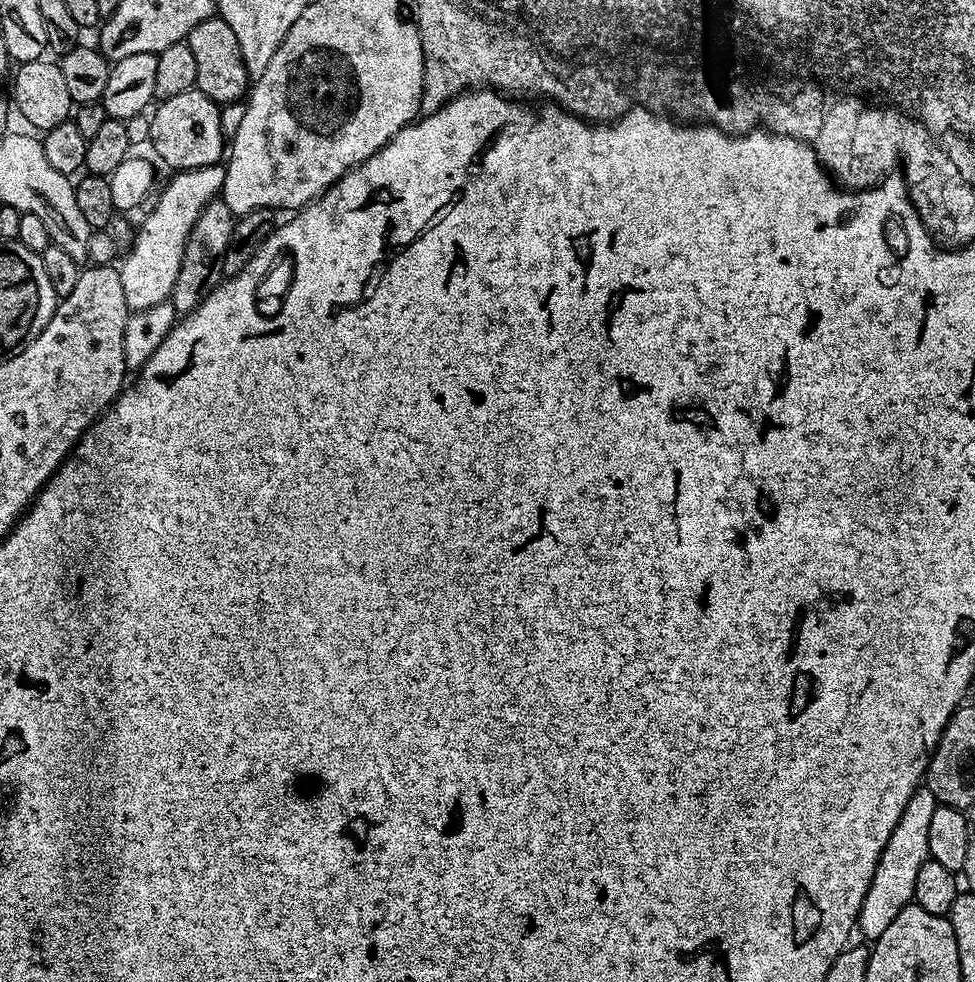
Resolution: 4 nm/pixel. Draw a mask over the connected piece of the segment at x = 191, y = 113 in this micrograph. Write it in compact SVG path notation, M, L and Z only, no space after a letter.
M199 88L186 90L186 94L174 94L174 98L159 101L155 108L151 113L152 125L148 128L148 136L162 163L169 164L172 170L183 170L205 168L225 159L226 137L220 121L221 105L206 98Z

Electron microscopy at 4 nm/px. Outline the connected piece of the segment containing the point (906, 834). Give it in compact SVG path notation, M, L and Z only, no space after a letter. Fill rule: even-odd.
M921 786L906 804L902 818L898 818L898 826L894 826L894 834L890 834L890 842L886 844L886 850L882 852L878 870L874 872L870 890L862 902L858 932L859 935L861 932L868 942L882 938L883 932L890 927L890 922L894 922L894 918L902 914L907 904L913 903L912 895L914 882L918 879L918 870L922 870L922 866L930 858L928 855L930 821L934 819L934 810L937 806L936 796L930 794L927 786Z

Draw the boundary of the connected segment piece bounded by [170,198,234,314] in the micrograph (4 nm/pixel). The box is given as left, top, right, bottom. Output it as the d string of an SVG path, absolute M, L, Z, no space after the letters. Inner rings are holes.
M223 198L211 200L202 210L202 214L198 214L198 222L194 222L194 226L186 238L182 266L178 270L178 278L174 282L170 297L170 302L178 314L193 312L220 284L222 261L230 246L233 223L232 211L230 206L226 206Z

